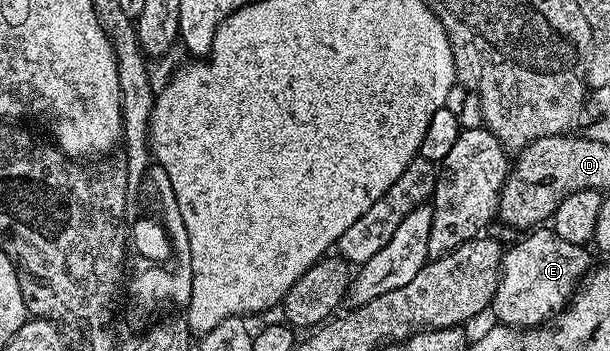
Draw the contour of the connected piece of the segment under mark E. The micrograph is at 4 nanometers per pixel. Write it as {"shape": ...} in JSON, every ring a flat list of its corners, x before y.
{"shape":[[542,226,537,230,530,230,519,244,505,249,502,258,502,273,500,282,496,286,492,313,499,325,508,328,537,328,539,324,545,324,552,316,558,315,569,303,571,297,577,291,578,285,591,271,594,261,585,245,574,244,560,238,549,227]]}

